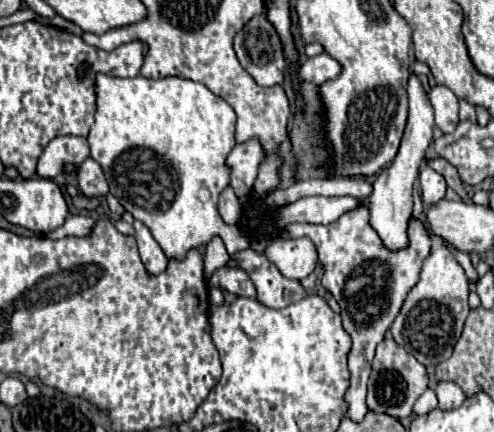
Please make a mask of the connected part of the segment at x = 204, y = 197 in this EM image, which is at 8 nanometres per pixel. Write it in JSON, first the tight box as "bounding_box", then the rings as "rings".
{"bounding_box":[88,74,250,260],"rings":[[[98,74],[96,96],[94,126],[88,134],[90,156],[102,166],[110,194],[114,194],[136,220],[150,228],[164,254],[174,260],[184,260],[190,250],[208,244],[214,236],[224,240],[230,256],[246,250],[250,246],[246,234],[238,226],[228,226],[216,210],[218,196],[230,182],[226,156],[236,144],[236,112],[232,106],[212,94],[204,84],[176,76],[148,80],[144,76],[114,78]]]}

